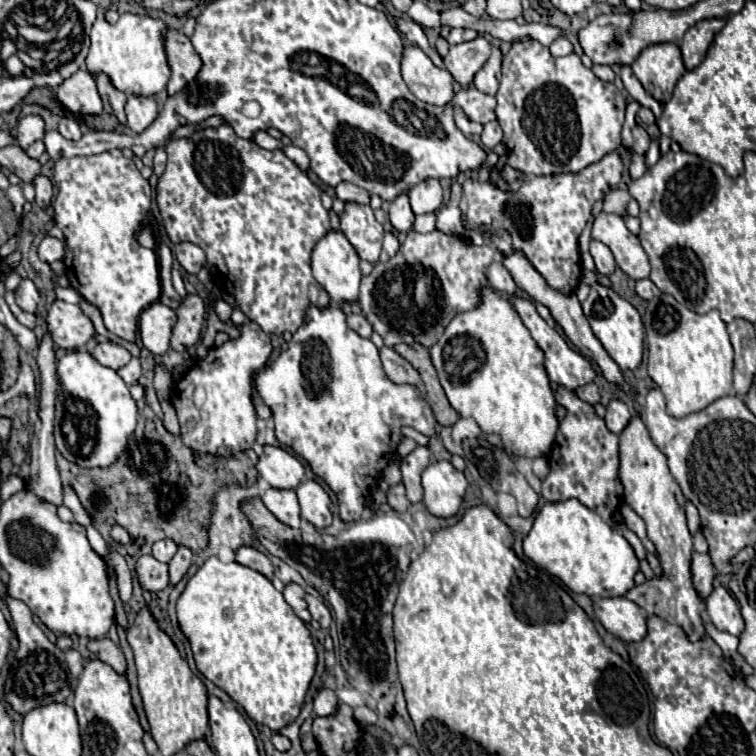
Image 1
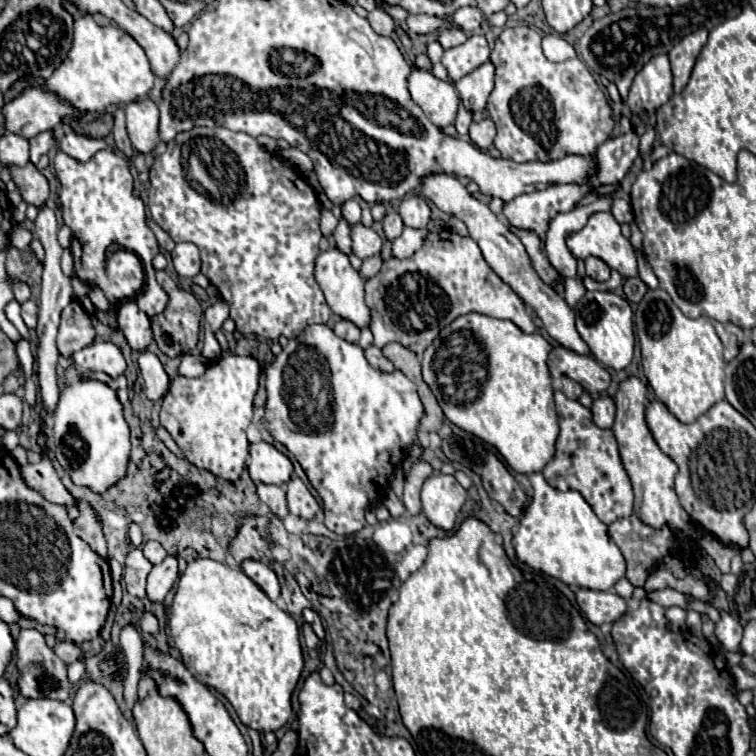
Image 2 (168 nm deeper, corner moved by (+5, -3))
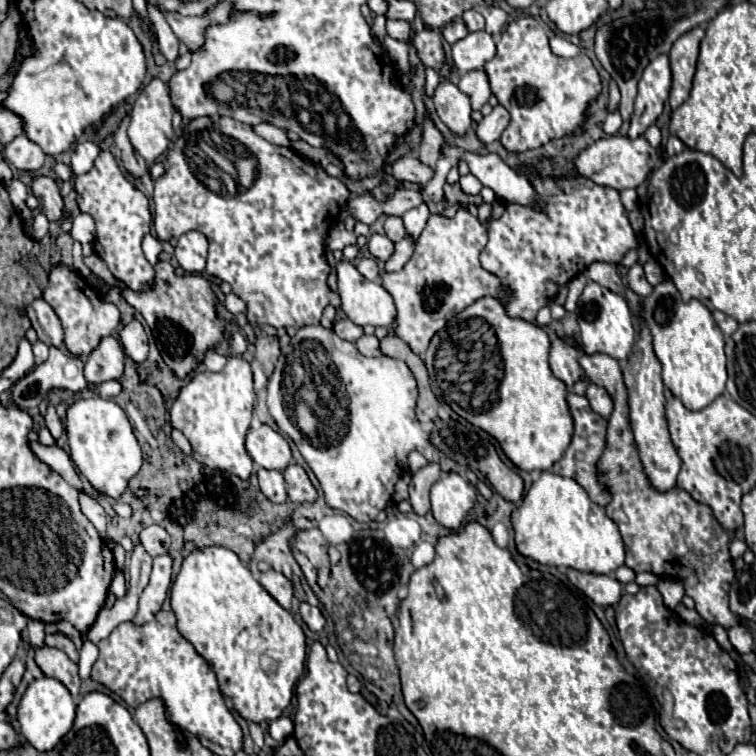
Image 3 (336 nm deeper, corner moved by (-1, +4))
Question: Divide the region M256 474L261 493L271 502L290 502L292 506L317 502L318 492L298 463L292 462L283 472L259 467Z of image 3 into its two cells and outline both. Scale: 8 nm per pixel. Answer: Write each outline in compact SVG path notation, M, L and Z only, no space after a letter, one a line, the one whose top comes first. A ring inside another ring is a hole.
M292 462L283 471L283 475L286 479L288 498L292 506L301 505L304 502L317 502L318 492L302 466Z
M259 467L256 468L256 474L258 476L259 489L263 496L275 503L289 502L286 479L283 472Z

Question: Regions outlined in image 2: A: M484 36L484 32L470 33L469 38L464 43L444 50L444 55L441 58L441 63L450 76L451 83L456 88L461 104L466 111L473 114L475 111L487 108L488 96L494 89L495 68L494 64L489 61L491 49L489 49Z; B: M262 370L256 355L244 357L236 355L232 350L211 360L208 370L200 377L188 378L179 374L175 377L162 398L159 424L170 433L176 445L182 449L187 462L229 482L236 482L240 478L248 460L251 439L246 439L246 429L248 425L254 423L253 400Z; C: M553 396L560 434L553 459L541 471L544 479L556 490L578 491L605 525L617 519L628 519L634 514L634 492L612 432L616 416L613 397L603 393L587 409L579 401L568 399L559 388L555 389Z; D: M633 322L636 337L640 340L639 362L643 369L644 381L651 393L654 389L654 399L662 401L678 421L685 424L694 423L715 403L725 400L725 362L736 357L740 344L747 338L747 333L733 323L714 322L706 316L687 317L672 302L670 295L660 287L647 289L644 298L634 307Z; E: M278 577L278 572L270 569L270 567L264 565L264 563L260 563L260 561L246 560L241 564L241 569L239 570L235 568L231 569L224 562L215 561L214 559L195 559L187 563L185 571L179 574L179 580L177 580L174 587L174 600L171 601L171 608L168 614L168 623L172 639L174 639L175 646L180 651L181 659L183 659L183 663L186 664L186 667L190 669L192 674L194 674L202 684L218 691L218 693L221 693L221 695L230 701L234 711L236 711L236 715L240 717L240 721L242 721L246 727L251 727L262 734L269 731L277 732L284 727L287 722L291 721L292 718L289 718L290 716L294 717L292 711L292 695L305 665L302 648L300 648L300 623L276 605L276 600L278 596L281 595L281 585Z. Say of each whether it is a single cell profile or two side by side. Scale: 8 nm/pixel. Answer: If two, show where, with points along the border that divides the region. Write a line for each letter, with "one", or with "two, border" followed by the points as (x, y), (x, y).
A: two, border (488, 60), (468, 74), (452, 82)
B: one
C: two, border (589, 409), (593, 421), (598, 426), (611, 428)
D: two, border (714, 322), (715, 333), (722, 343), (723, 355), (726, 360)
E: two, border (240, 570), (258, 587), (275, 602)

